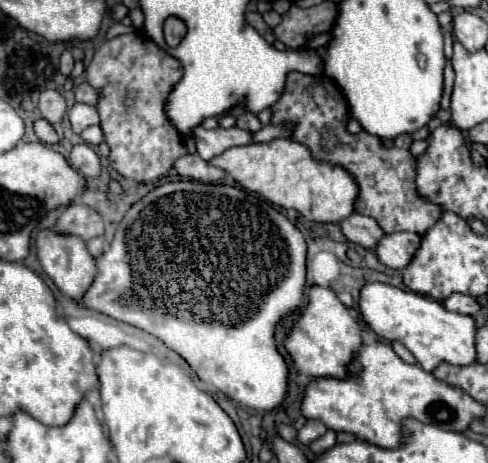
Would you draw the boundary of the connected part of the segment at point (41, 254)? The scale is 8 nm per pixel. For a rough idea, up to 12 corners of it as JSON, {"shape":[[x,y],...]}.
{"shape":[[38,233],[44,273],[80,301],[98,273],[82,239]]}

